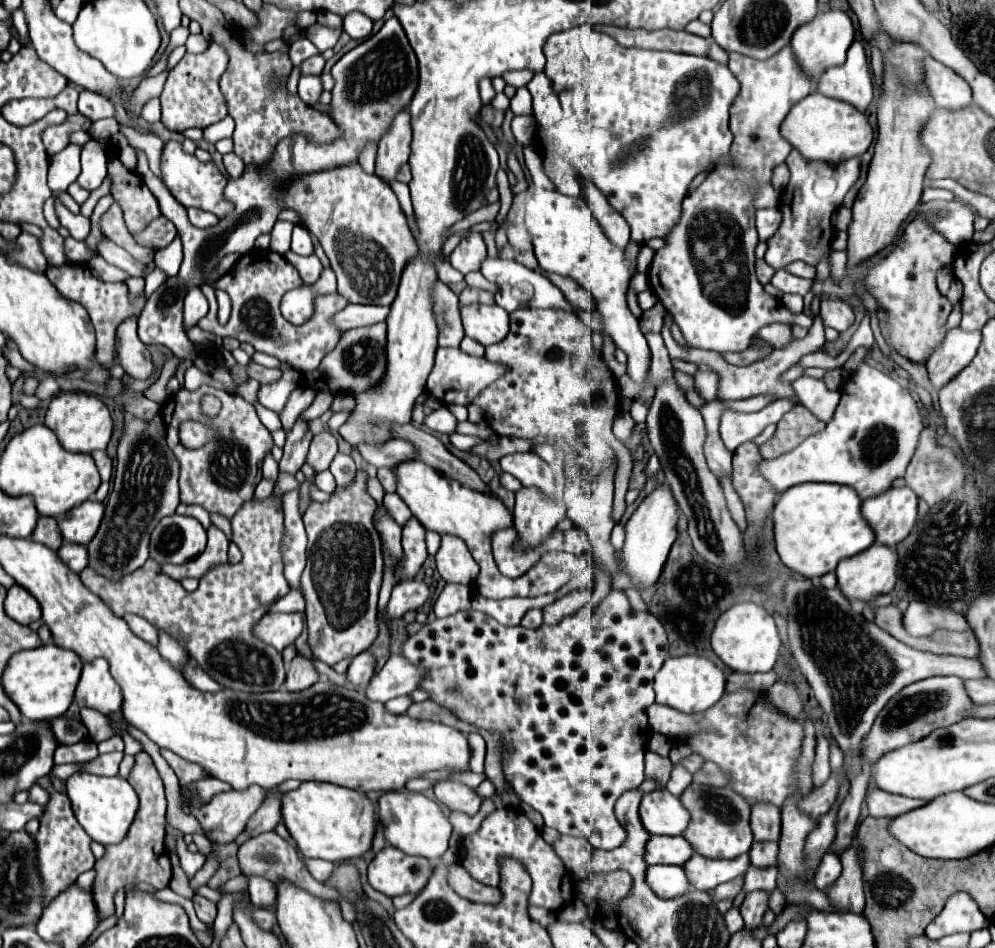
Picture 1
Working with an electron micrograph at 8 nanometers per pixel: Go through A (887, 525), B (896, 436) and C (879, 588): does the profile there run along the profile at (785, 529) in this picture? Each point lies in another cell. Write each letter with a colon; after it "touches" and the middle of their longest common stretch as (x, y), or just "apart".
A: touches (868, 521)
B: touches (825, 482)
C: touches (853, 554)

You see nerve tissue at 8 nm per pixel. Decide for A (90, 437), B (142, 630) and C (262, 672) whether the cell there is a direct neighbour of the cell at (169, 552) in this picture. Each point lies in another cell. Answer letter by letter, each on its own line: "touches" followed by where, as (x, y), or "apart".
A: apart
B: apart
C: touches (154, 560)

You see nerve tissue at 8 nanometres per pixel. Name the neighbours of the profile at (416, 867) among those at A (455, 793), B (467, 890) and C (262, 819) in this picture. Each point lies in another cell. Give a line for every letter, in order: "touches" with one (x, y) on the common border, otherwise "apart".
A: apart
B: apart
C: apart

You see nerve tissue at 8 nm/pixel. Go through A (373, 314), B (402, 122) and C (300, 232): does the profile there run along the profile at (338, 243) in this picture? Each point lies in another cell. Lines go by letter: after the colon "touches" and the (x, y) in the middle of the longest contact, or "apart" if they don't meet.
A: touches (369, 304)
B: touches (380, 179)
C: touches (309, 231)

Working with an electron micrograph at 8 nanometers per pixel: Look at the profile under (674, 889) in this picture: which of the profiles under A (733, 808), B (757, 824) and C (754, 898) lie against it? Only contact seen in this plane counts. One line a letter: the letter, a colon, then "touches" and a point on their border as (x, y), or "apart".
A: apart
B: apart
C: apart

